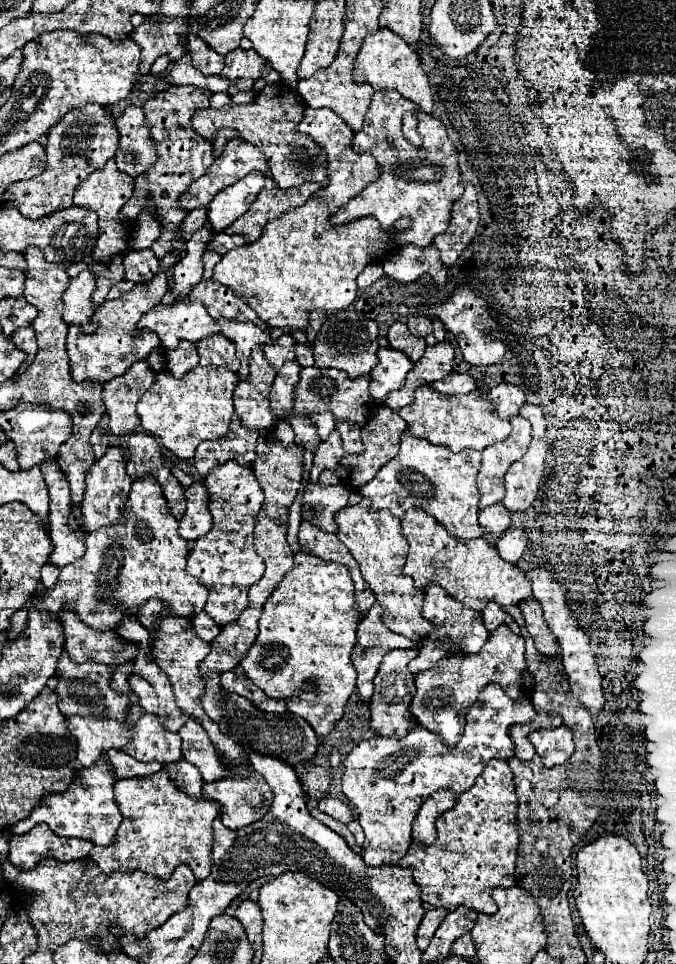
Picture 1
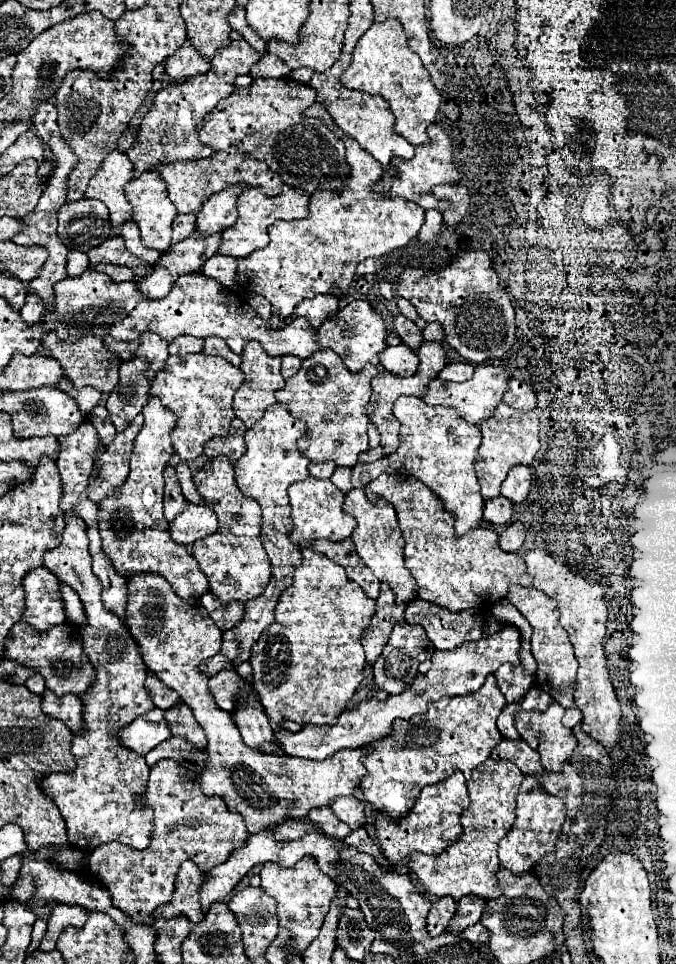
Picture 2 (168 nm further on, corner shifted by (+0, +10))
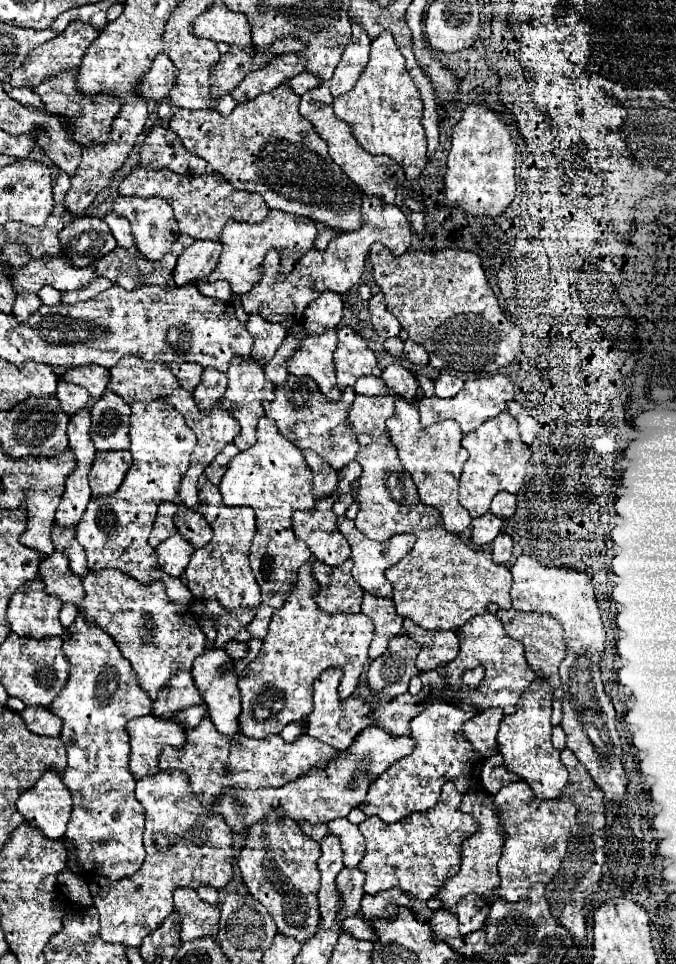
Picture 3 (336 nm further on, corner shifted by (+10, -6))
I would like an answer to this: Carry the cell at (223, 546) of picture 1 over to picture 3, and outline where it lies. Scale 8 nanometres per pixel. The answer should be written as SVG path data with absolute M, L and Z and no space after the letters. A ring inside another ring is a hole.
M206 482L198 490L198 498L200 498L198 512L206 518L206 522L214 530L214 536L206 546L194 550L194 554L190 558L190 564L188 564L186 574L184 574L188 580L190 592L198 600L210 600L210 598L218 600L218 604L228 612L258 610L260 588L258 588L254 574L252 574L252 568L248 564L250 544L252 544L252 538L256 532L252 508L248 508L248 506L238 506L238 508L226 506L222 502L218 486L212 482Z

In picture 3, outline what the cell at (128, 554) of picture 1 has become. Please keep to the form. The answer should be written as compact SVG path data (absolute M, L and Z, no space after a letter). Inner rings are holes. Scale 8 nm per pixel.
M158 400L134 402L130 408L130 452L134 462L118 492L96 496L88 502L82 520L76 524L76 540L86 550L90 570L116 568L140 584L162 582L172 604L190 606L194 598L192 592L188 592L188 586L180 578L158 568L158 558L154 548L148 544L148 536L156 518L158 502L174 500L178 494L180 476L188 470L190 454L196 446L196 434L188 424L184 424L180 414L172 412L168 404L160 404Z

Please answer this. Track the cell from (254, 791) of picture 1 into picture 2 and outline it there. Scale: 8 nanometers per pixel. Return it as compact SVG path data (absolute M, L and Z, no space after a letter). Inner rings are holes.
M138 574L128 576L126 580L126 624L140 648L144 664L168 688L180 694L180 698L192 708L196 722L206 732L206 752L210 760L200 774L202 792L206 796L224 798L230 812L244 816L248 832L258 834L282 820L304 818L310 808L330 806L338 796L354 794L362 776L366 776L366 768L360 760L370 752L368 748L340 750L338 754L316 762L298 756L272 756L246 746L234 726L232 714L216 706L208 692L208 678L198 670L198 664L214 656L222 644L222 632L214 620L210 620L208 612L198 604L198 598L182 600L158 574Z

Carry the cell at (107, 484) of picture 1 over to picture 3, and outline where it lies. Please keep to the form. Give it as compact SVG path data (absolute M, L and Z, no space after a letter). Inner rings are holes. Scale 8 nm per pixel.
M128 450L98 452L88 476L92 496L114 494L120 488L130 464L132 464L132 454Z

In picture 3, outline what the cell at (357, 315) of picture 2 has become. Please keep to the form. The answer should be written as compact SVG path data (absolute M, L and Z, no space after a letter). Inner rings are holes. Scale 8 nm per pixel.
M352 326L338 330L338 348L334 352L334 366L338 388L354 386L360 376L368 376L376 370L376 354L368 348L368 342Z

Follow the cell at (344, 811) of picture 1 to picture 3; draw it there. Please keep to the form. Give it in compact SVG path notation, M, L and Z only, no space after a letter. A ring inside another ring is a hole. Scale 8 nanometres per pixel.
M338 818L328 822L328 832L340 838L346 868L358 866L360 858L364 856L364 836L360 834L358 826L352 824L348 818Z

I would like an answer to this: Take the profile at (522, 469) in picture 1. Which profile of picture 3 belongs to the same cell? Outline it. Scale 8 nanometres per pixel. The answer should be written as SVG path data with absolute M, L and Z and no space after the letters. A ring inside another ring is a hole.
M498 492L492 500L490 512L500 516L500 518L510 518L516 512L516 494L508 494L508 492Z

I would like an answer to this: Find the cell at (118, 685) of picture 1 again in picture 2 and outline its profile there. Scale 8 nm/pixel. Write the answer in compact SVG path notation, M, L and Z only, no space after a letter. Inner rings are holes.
M66 516L62 542L58 548L44 554L44 568L48 568L60 582L74 588L84 604L86 624L80 626L80 636L96 676L92 688L86 694L78 694L84 702L82 732L72 740L72 754L78 766L72 774L48 774L42 782L42 792L60 808L68 840L74 846L90 852L96 846L120 842L136 850L146 850L154 830L154 814L150 808L142 806L140 796L146 792L150 766L144 756L130 752L130 748L122 746L118 740L118 728L154 708L154 702L144 686L148 676L146 664L128 628L102 604L102 584L92 572L86 524L82 524L82 520Z

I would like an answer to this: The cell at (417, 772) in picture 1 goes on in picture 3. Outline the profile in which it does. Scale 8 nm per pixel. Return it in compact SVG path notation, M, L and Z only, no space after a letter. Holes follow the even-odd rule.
M434 700L428 710L418 714L410 724L410 738L414 740L412 754L394 762L384 774L380 774L368 788L366 800L360 810L366 816L378 816L386 824L394 824L412 812L424 812L436 806L444 782L456 782L458 792L466 792L480 780L484 758L464 738L462 726L474 718L480 710L460 710L458 706Z

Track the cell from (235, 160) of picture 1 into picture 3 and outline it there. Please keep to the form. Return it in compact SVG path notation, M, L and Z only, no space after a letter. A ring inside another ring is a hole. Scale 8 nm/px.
M136 166L130 176L120 184L118 188L120 196L158 196L164 198L174 208L174 218L178 220L180 234L206 240L206 238L220 238L220 232L224 224L230 218L236 218L240 222L262 222L268 214L264 198L256 192L236 190L222 174L198 174L198 176L182 176L172 170L150 170Z

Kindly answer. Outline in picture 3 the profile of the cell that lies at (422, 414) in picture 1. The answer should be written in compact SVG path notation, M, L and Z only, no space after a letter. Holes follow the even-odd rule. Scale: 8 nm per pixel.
M490 376L490 378L466 380L462 392L458 392L452 398L438 398L438 396L420 398L416 402L416 408L420 412L420 424L430 426L430 424L452 418L462 426L462 434L468 434L468 432L476 430L484 420L504 412L506 400L512 400L512 394L514 394L514 384L512 384L512 380L508 380L508 376Z

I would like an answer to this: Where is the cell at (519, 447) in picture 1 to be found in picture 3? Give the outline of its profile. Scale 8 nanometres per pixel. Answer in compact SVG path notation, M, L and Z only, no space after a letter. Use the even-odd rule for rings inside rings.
M508 412L486 420L478 430L462 438L462 446L468 450L468 460L460 476L460 504L470 512L472 518L486 514L496 492L506 490L516 494L524 482L526 464L530 460L530 446L520 440L518 424Z

